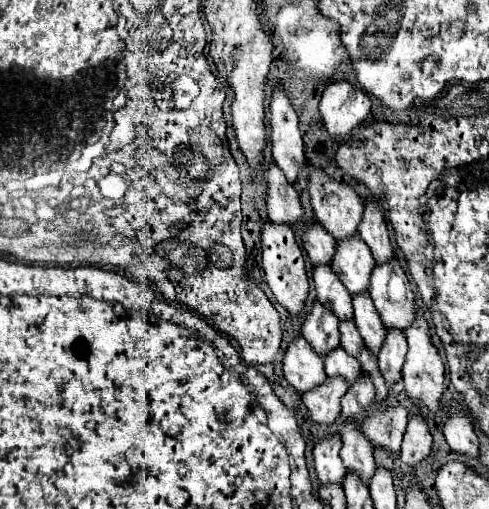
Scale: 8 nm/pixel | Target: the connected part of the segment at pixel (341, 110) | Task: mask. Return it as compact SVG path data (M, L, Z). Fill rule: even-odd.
M346 81L328 85L320 101L324 129L332 137L348 137L370 115L370 105L368 95Z

